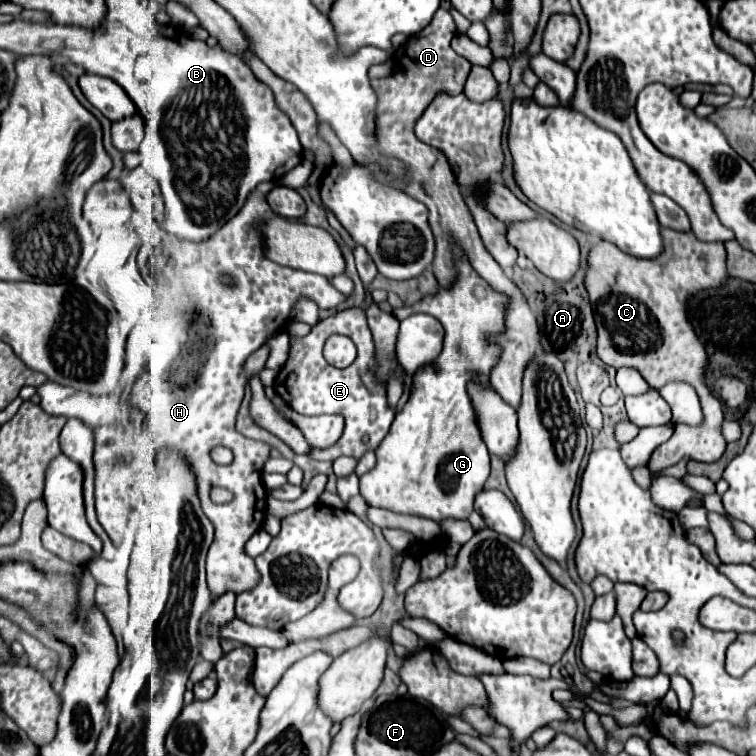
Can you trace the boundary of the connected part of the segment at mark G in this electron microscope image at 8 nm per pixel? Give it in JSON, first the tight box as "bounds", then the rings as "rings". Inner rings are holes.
{"bounds":[360,245,510,521],"rings":[[[460,245],[452,247],[452,261],[456,267],[456,279],[450,287],[438,287],[438,293],[422,297],[418,303],[396,309],[394,315],[402,321],[414,313],[428,313],[436,317],[446,335],[444,335],[444,347],[440,355],[420,367],[414,375],[412,393],[406,401],[406,405],[396,415],[388,437],[380,443],[376,449],[376,467],[360,477],[360,495],[368,501],[372,507],[390,509],[396,513],[408,513],[408,515],[420,515],[434,521],[442,521],[448,517],[454,519],[468,519],[470,511],[474,509],[474,497],[484,491],[484,483],[490,475],[490,455],[486,449],[486,443],[482,441],[482,433],[478,427],[478,415],[474,409],[474,403],[468,395],[468,383],[478,381],[482,385],[490,383],[492,369],[500,361],[502,347],[496,339],[506,331],[506,307],[510,303],[510,297],[492,289],[470,265],[464,249]]]}

